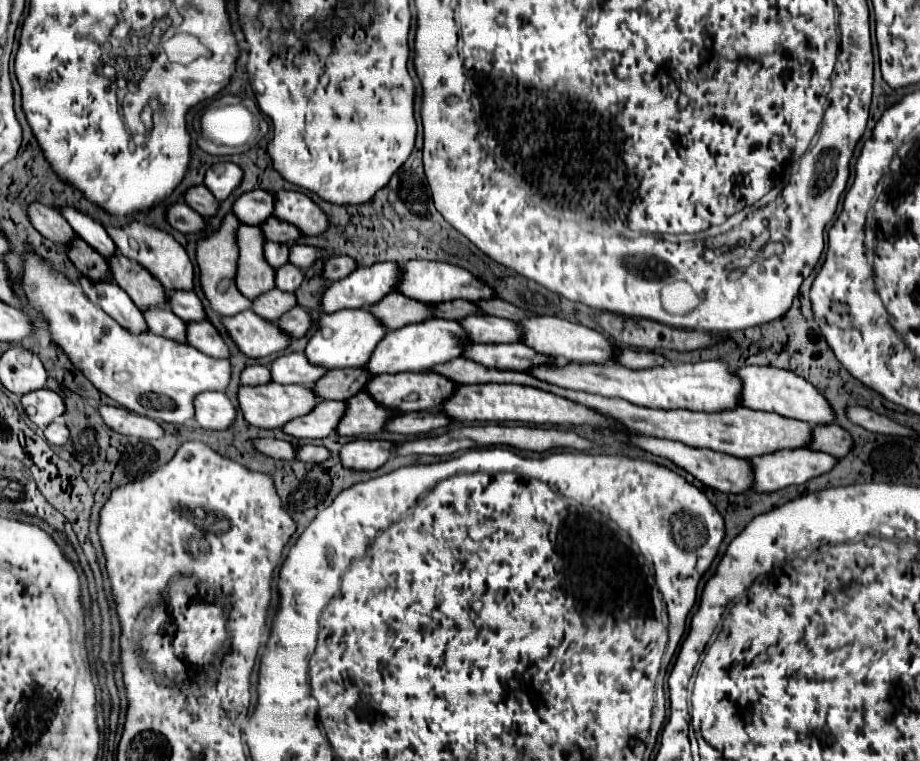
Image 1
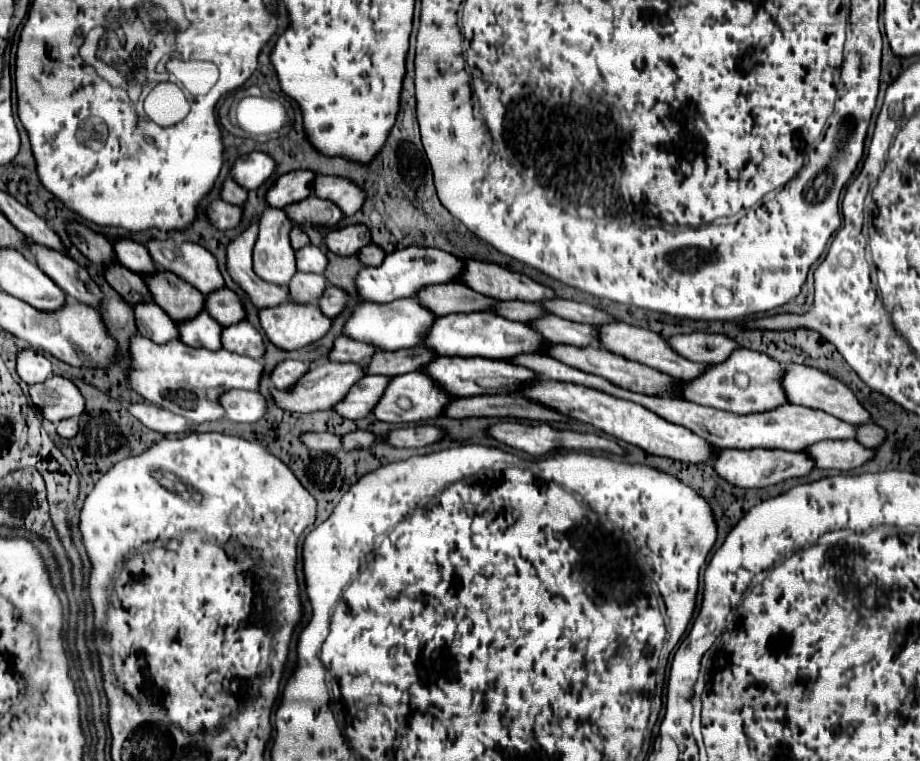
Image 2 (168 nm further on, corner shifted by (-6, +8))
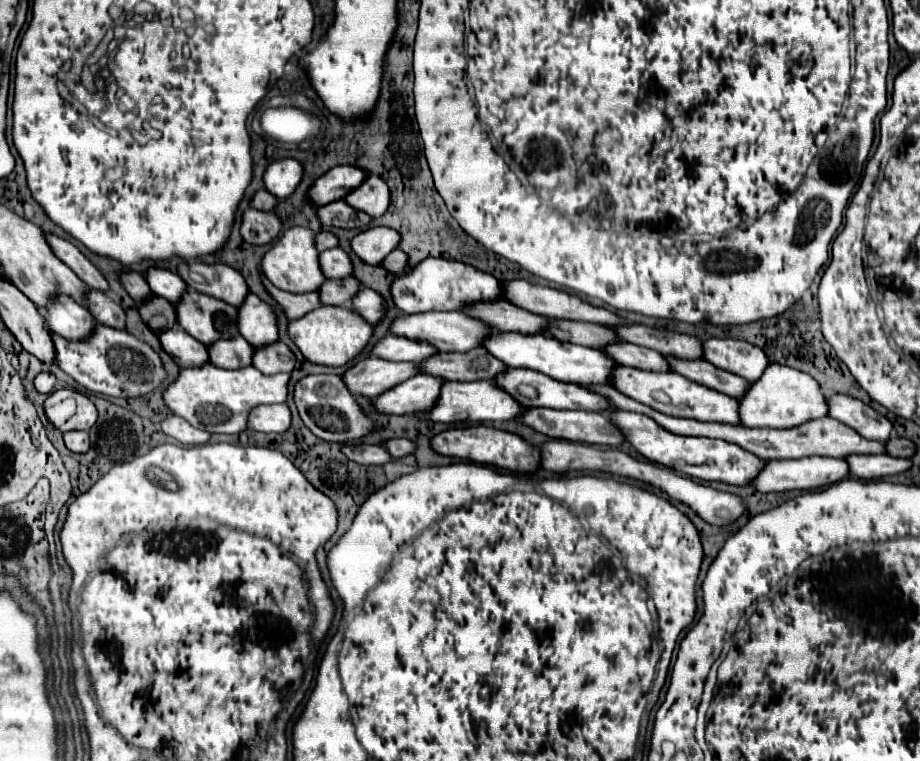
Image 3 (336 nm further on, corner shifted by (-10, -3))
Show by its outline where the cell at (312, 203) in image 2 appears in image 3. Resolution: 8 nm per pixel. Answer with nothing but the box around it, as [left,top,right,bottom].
[319,199,371,229]

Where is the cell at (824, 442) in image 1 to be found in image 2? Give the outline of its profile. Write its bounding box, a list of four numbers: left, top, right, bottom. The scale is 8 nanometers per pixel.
[855,422,885,448]

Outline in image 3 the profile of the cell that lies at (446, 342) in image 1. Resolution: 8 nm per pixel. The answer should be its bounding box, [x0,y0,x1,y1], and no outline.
[483,333,617,385]

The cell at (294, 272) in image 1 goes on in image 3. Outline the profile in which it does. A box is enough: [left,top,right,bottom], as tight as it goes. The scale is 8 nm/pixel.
[319,247,353,279]

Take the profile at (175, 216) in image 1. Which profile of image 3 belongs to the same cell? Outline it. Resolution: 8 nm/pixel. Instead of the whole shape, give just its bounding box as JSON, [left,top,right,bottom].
[241,209,281,245]

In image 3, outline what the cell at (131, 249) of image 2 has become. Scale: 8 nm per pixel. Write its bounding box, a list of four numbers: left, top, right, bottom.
[145,269,187,305]

